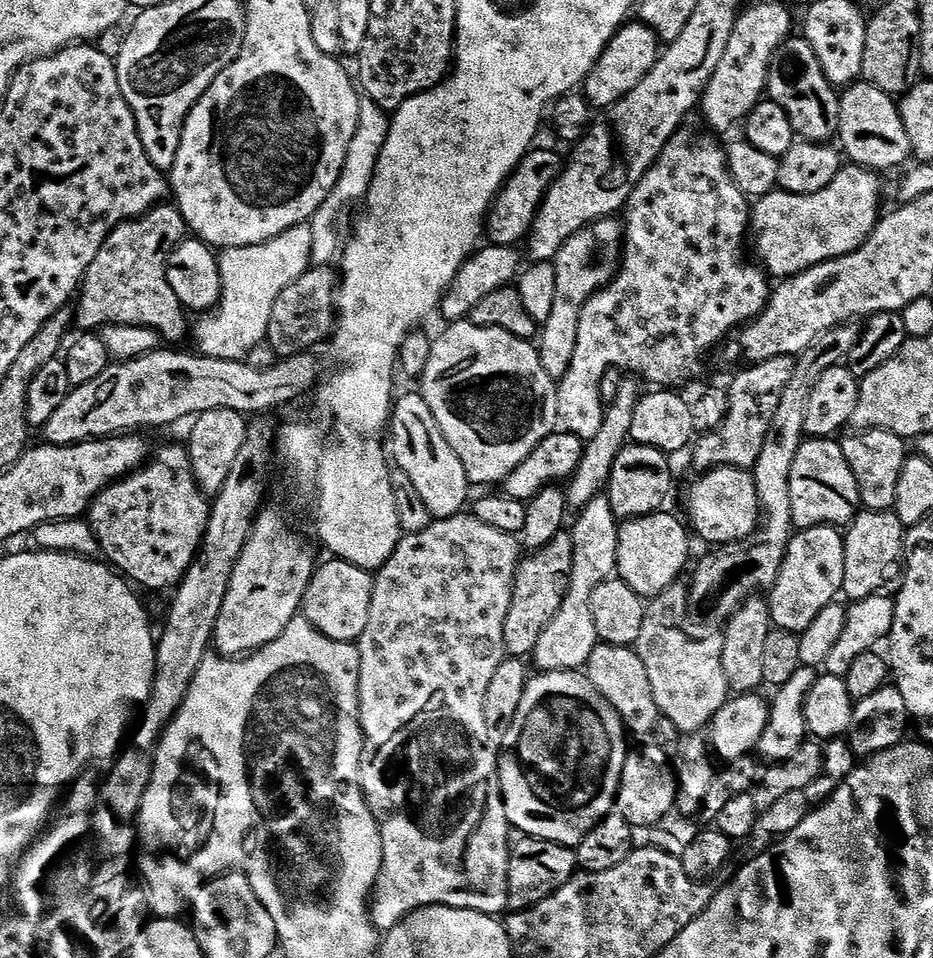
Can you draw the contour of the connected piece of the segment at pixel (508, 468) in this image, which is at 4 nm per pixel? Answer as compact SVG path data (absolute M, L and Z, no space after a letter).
M471 319L457 320L447 327L428 352L418 391L426 406L434 410L434 418L438 418L438 426L442 426L442 434L446 434L454 454L464 463L469 485L499 485L519 464L530 458L532 451L547 436L557 431L561 423L558 384L546 366L542 366L542 358L533 341L514 338L514 334L506 334L506 330L474 326Z

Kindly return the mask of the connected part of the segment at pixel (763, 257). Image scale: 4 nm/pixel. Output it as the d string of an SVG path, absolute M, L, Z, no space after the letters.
M844 166L841 167L838 178L834 178L834 182L830 182L830 186L826 186L826 190L818 190L818 194L790 194L783 190L777 190L759 197L755 201L754 207L750 212L750 224L754 229L754 240L756 236L756 252L759 263L766 269L769 277L772 278L791 278L799 276L800 273L812 268L815 264L821 264L827 260L833 260L839 256L845 256L850 254L854 250L858 250L860 247L872 237L872 232L875 231L876 225L880 223L882 219L882 211L880 212L880 199L884 196L884 184L880 181L881 173L871 168L861 168L859 166Z

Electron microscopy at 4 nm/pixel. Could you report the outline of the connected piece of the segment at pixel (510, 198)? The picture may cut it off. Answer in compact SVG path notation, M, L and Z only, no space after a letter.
M533 147L532 151L525 154L520 165L512 171L512 175L508 177L508 181L496 197L496 202L492 205L486 221L486 236L491 243L519 245L519 240L521 243L531 232L537 211L542 206L549 190L554 186L554 182L563 172L565 157L563 155L560 157L558 153L551 152L548 148L540 147Z

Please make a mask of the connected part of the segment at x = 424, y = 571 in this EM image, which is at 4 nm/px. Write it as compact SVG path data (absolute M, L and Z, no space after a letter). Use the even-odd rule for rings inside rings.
M461 514L458 516L445 516L436 518L431 521L429 528L424 528L421 532L412 532L401 535L400 543L396 545L394 554L383 564L383 566L375 573L374 579L376 585L372 591L372 601L370 602L370 622L369 628L362 630L358 641L360 650L360 687L372 692L384 692L388 688L388 683L392 680L392 700L401 708L401 712L368 712L368 710L360 713L360 728L364 731L364 753L362 754L362 766L360 767L360 785L364 791L366 802L370 806L370 810L374 814L376 823L380 825L380 837L384 839L384 861L380 867L380 873L376 879L376 886L372 890L372 899L370 901L370 911L372 913L372 922L377 929L387 930L398 926L398 922L402 922L411 912L417 912L419 908L432 908L435 904L441 904L447 908L465 908L466 910L474 910L481 912L487 916L499 917L500 911L508 908L508 858L510 855L510 840L508 844L508 832L510 833L510 825L508 823L508 815L506 814L506 806L504 805L504 795L500 789L500 761L501 757L496 756L497 741L492 739L492 731L490 726L486 726L486 690L490 687L490 682L494 678L494 674L498 671L498 666L506 658L504 651L504 639L506 638L506 614L510 614L510 602L512 601L512 587L516 581L516 569L519 568L522 559L522 544L516 536L506 534L502 530L494 530L494 526L486 526L486 522L478 522L478 518L471 514ZM380 624L380 632L375 632L375 628ZM439 684L452 684L452 688L456 691L456 696L451 696L448 692L439 692L436 687Z

